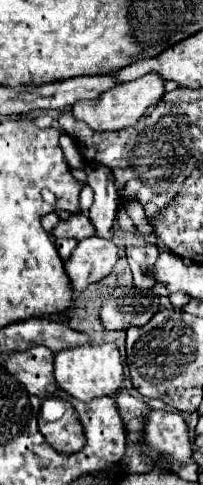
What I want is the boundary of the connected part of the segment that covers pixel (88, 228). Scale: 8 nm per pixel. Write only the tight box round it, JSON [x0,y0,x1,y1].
[49,213,95,241]

